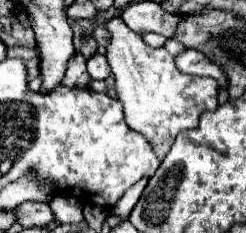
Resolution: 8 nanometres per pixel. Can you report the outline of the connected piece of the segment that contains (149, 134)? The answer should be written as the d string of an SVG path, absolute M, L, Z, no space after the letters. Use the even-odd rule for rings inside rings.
M112 17L106 23L106 29L112 35L106 57L116 77L116 93L124 105L126 123L148 139L156 157L162 161L180 131L194 129L204 111L218 107L218 83L210 77L180 73L164 47L152 49L146 45L140 35L126 27L122 17Z

